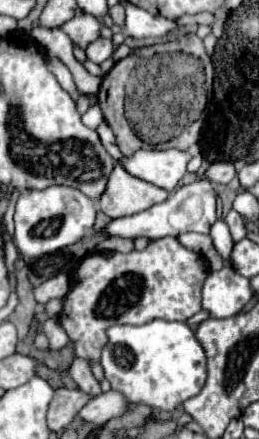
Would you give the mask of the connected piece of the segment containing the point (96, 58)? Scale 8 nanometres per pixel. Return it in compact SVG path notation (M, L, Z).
M99 38L99 40L91 42L89 48L85 50L87 58L89 58L91 62L95 62L95 64L101 64L101 62L109 60L109 58L113 56L113 52L115 52L113 40L107 40L107 38Z

